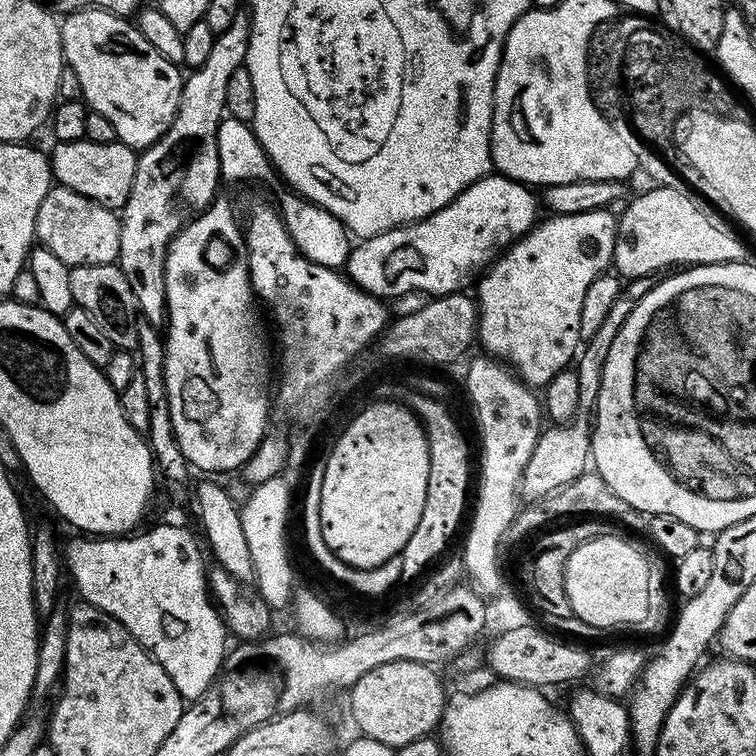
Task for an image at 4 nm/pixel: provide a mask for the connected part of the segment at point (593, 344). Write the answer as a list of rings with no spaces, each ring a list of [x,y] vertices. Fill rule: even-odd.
[[[597,338],[587,341],[581,349],[576,362],[579,378],[576,413],[567,424],[556,424],[552,426],[554,428],[547,427],[541,431],[520,479],[519,493],[525,501],[538,502],[545,499],[587,471],[591,457],[592,413],[595,411],[601,388],[601,375],[604,373],[606,358],[609,357],[612,345],[610,338]]]

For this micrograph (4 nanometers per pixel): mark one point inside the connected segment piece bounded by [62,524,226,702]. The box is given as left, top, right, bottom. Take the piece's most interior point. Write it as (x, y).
(155, 583)

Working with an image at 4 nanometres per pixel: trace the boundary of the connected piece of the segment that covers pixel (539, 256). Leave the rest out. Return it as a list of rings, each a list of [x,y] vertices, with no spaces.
[[[595,208],[584,214],[552,214],[547,217],[549,220],[541,219],[526,235],[509,244],[475,285],[478,340],[484,343],[483,351],[510,366],[511,371],[533,389],[543,389],[559,372],[565,371],[581,347],[580,315],[586,290],[590,290],[590,284],[605,275],[612,264],[618,220],[610,213],[608,208]]]

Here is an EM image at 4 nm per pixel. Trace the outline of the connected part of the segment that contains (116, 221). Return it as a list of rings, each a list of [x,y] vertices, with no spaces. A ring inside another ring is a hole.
[[[53,186],[42,198],[42,206],[38,206],[36,240],[39,247],[50,250],[70,266],[114,264],[120,254],[120,216],[82,194],[74,194],[74,190]]]

